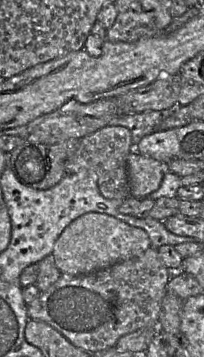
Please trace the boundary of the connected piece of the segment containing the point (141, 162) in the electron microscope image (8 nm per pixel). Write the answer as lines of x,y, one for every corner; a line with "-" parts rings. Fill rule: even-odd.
132,151
127,160
130,196
142,199
155,192
167,172
167,164

